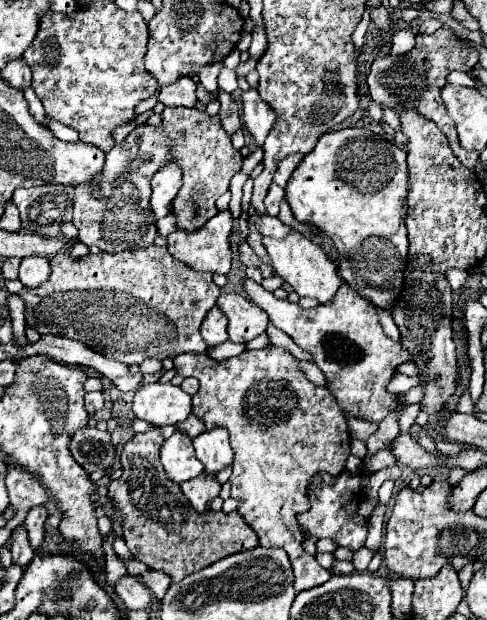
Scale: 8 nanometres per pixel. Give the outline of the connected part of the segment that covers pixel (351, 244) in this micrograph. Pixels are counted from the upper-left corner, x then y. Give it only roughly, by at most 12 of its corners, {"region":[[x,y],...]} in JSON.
{"region":[[327,132],[293,172],[295,220],[325,230],[339,276],[401,298],[407,152]]}

